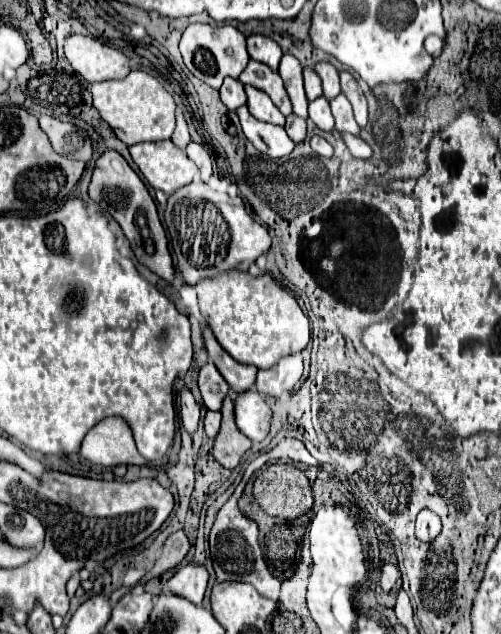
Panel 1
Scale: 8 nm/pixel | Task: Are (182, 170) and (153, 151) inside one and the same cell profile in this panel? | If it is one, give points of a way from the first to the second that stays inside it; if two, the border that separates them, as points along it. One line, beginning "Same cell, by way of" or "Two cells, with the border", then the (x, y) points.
Same cell, by way of (170, 160)

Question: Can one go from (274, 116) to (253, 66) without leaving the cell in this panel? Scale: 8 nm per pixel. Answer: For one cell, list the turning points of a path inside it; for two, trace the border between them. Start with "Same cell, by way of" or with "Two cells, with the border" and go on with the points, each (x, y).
Two cells, with the border (245, 85), (265, 92), (265, 95), (272, 99), (278, 110), (286, 117)

